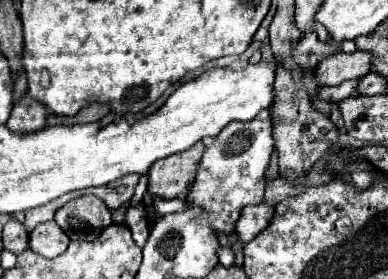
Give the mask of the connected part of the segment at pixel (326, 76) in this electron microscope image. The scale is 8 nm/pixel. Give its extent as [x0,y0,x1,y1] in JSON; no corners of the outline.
[316,50,370,86]

